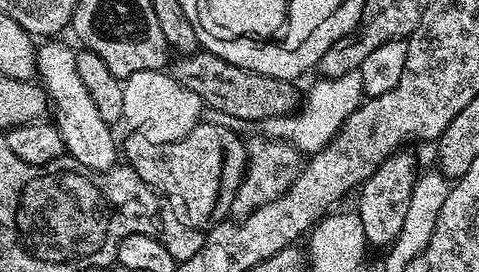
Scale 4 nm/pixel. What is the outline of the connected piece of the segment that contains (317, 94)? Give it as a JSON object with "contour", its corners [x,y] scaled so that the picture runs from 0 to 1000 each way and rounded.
{"contour":[[[747,261],[718,279],[676,279],[660,298],[660,309],[637,338],[622,401],[608,423],[574,426],[568,441],[547,445],[545,485],[555,511],[593,515],[633,566],[662,563],[691,526],[691,511],[716,474],[716,452],[762,364]]]}

